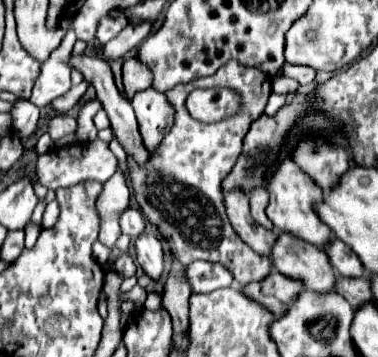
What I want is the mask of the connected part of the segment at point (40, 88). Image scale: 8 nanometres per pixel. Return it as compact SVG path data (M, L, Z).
M69 19L69 29L67 35L63 37L61 44L51 55L49 59L41 65L41 73L35 81L31 103L37 107L47 107L53 99L65 95L71 89L71 67L69 67L69 57L73 43L77 41L73 29L73 19Z

